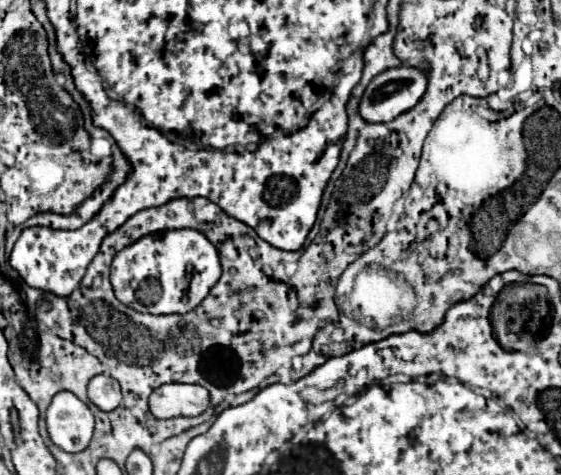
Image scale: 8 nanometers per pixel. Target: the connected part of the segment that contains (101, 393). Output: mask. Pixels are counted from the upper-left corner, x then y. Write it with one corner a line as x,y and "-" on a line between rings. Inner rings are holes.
97,375
89,381
89,399
101,409
101,411
113,411
121,403
121,387
119,383
109,375

